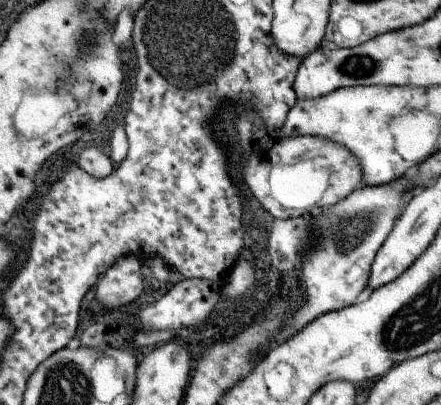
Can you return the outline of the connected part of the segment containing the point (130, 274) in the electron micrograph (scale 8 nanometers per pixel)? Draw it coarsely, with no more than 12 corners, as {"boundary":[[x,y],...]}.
{"boundary":[[120,256],[97,280],[106,310],[142,292],[142,262]]}

